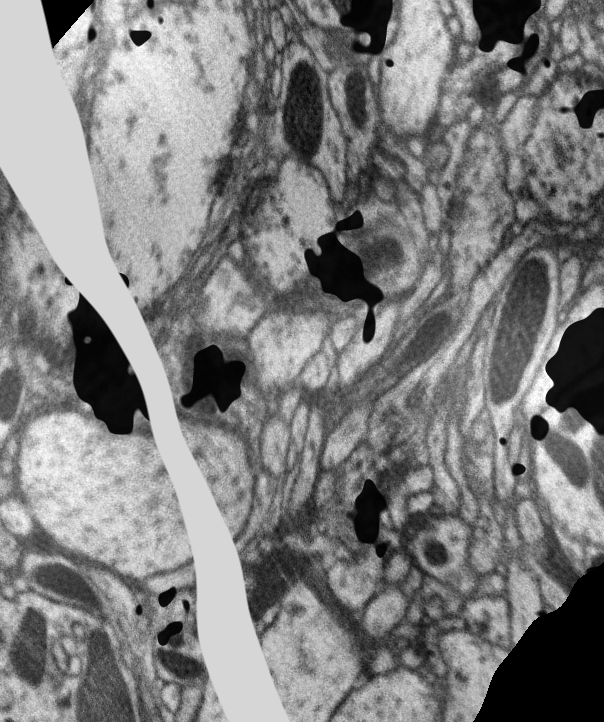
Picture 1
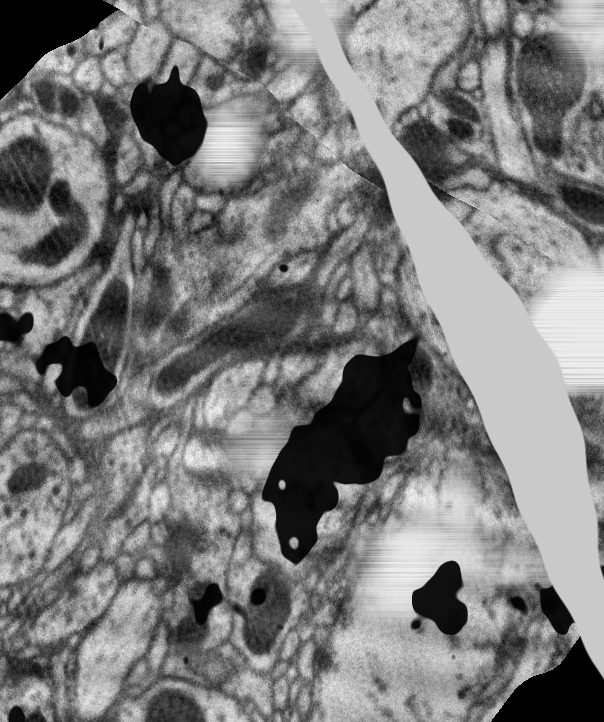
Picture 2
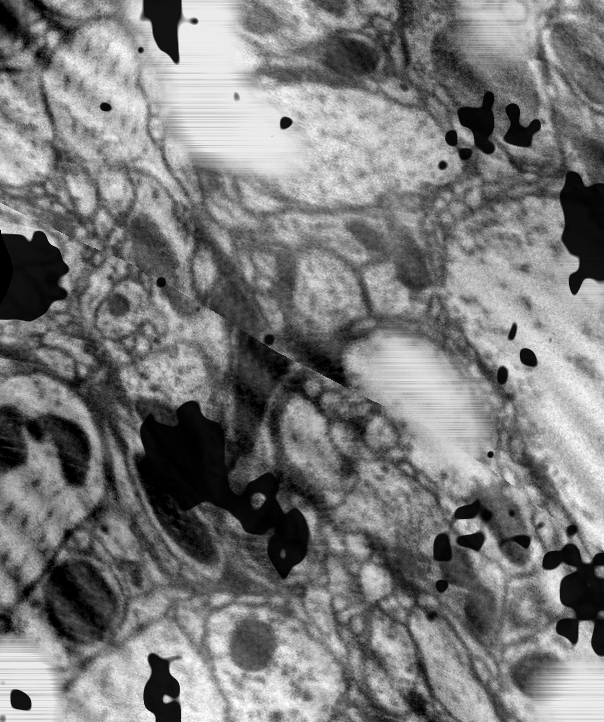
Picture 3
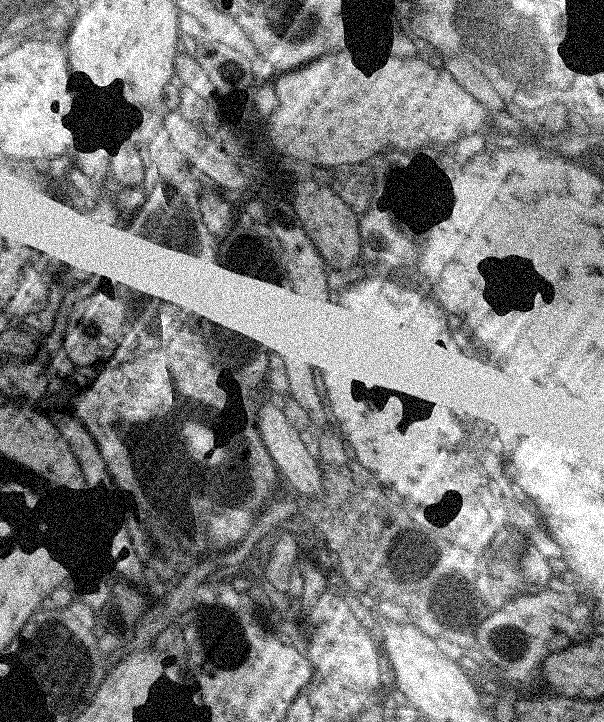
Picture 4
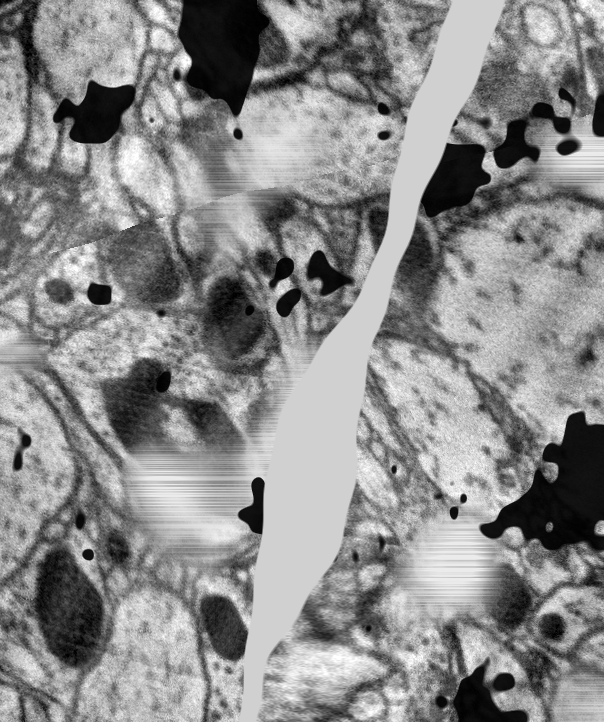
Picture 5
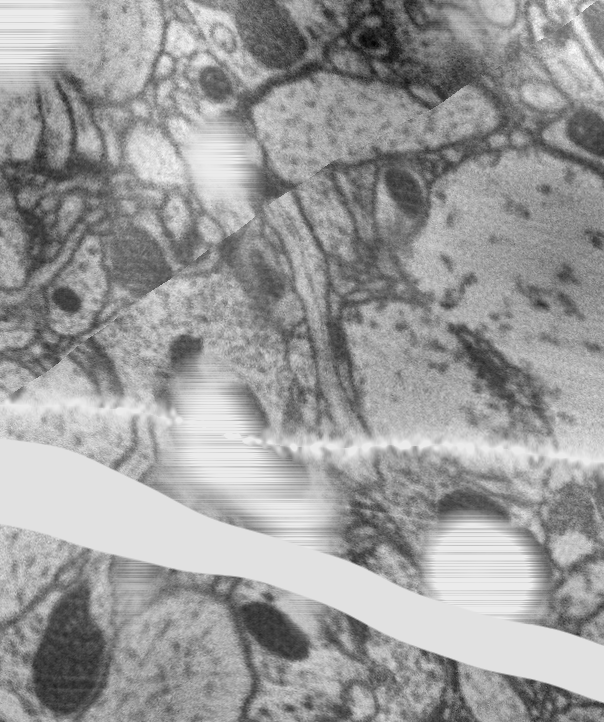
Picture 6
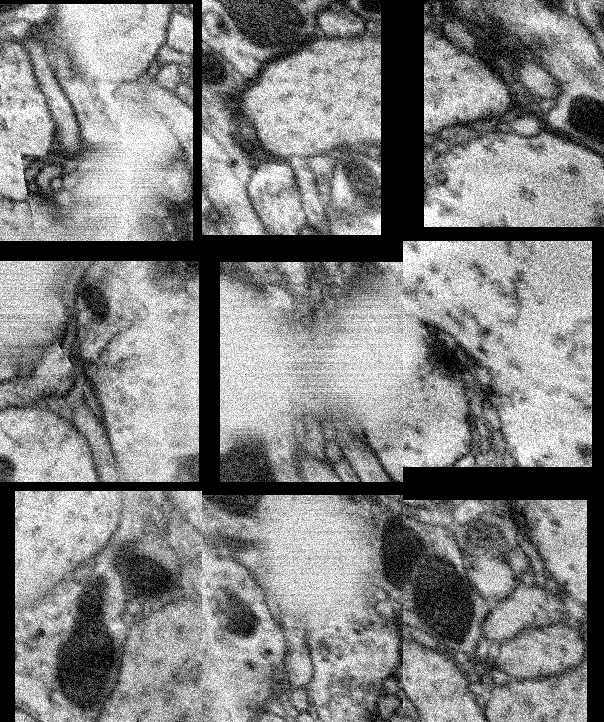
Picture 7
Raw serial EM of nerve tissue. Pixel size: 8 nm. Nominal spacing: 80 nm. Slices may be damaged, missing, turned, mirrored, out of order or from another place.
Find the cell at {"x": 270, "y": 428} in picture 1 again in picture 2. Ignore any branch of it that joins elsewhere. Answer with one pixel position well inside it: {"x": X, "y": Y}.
{"x": 367, "y": 290}

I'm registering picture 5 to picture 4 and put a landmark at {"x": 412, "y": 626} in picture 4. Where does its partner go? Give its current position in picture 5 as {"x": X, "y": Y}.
{"x": 471, "y": 616}

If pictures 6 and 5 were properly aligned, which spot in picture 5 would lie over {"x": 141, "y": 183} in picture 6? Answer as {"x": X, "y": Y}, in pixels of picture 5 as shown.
{"x": 120, "y": 187}

